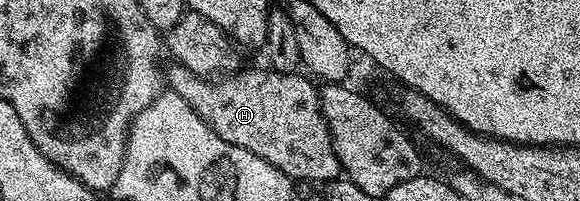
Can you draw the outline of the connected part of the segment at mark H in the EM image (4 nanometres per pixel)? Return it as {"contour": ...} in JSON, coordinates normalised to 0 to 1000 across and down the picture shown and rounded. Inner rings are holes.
{"contour":[[[293,323],[288,428],[309,473],[391,716],[440,756],[460,816],[481,836],[497,886],[519,905],[566,915],[590,861],[588,801],[574,731],[574,682],[553,552],[548,433],[517,388],[517,363],[422,368],[374,398],[347,388],[321,328]]]}

